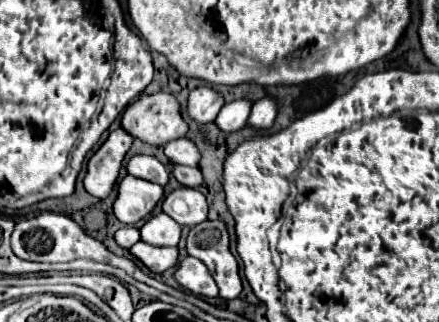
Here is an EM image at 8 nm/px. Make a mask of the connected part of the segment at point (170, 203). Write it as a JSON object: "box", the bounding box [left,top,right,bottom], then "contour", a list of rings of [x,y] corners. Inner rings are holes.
{"box":[163,187,207,227],"contour":[[[179,187],[165,197],[163,213],[167,213],[179,225],[193,227],[207,219],[207,201],[203,193],[189,187]]]}

